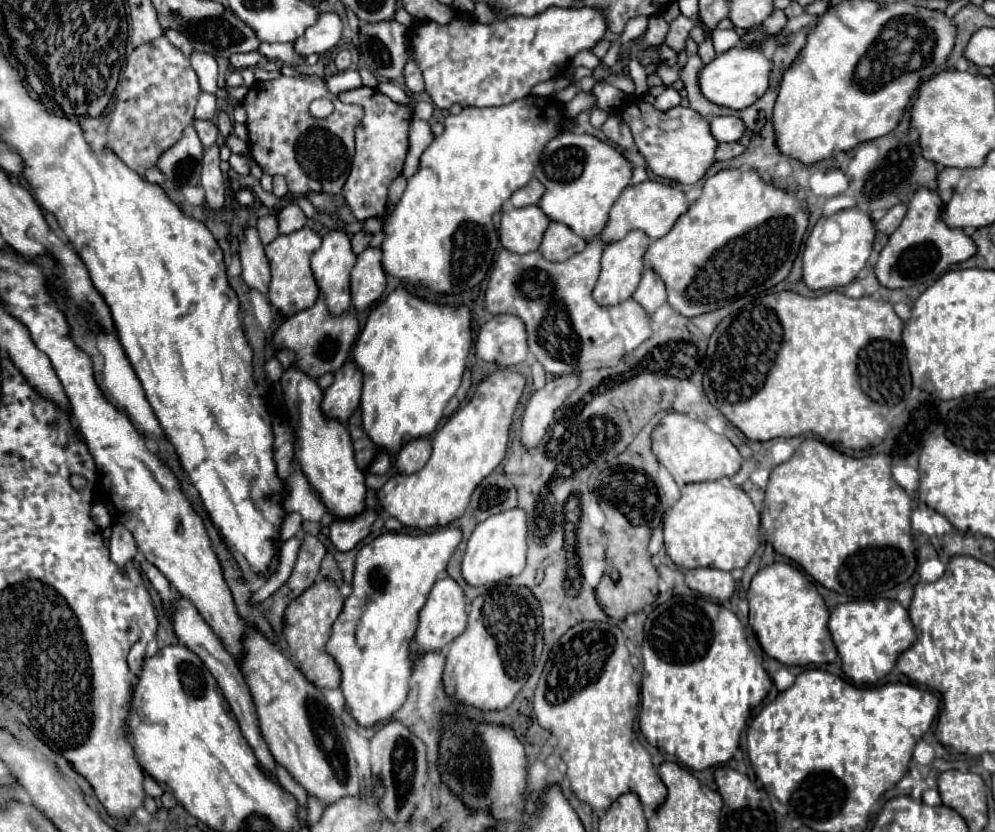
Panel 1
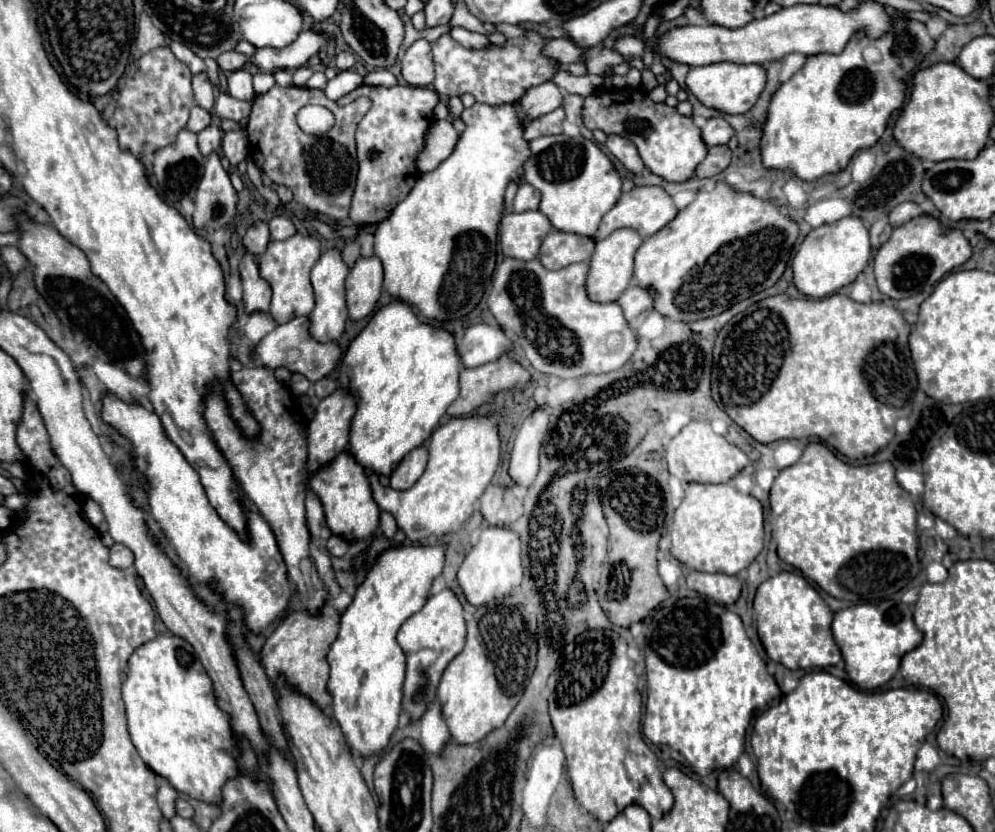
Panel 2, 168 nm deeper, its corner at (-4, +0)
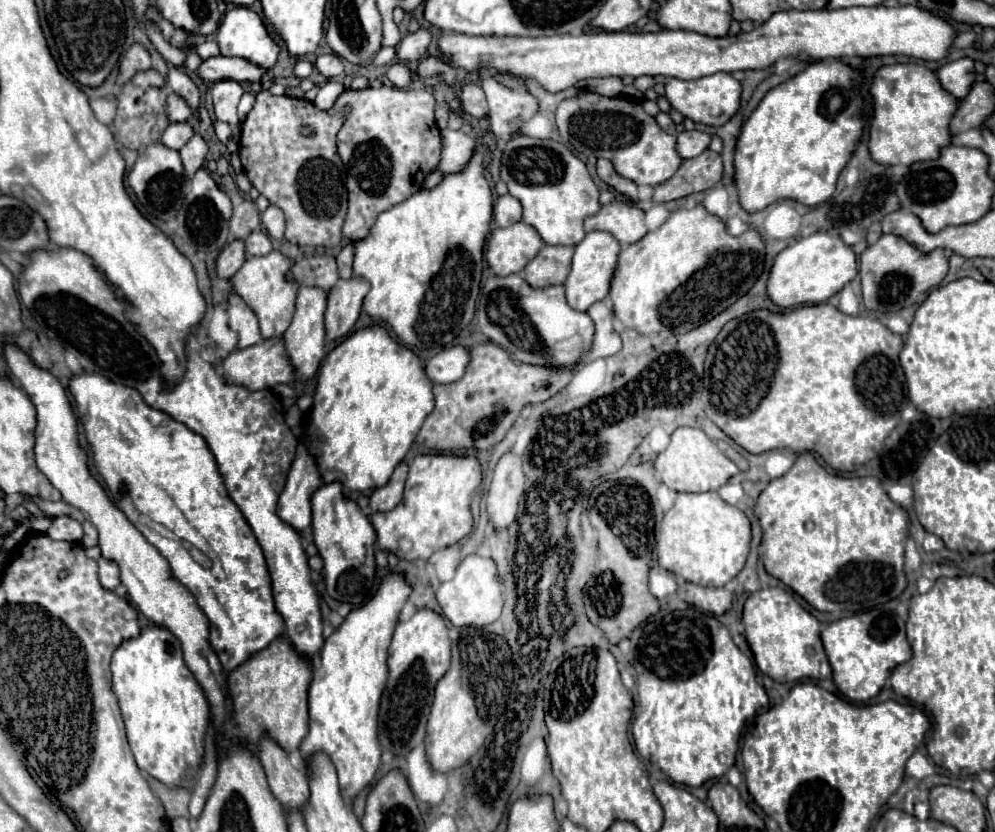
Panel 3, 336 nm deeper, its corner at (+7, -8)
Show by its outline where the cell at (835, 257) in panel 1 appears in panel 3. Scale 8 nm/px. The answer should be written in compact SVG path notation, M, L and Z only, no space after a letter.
M814 233L810 237L792 241L784 251L776 255L766 283L766 293L778 307L824 303L826 299L836 295L848 281L852 281L856 273L856 255L848 245L842 243L840 237Z

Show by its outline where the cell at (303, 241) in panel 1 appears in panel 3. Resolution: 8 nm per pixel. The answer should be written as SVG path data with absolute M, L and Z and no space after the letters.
M272 251L264 257L248 257L238 273L230 279L232 291L246 301L246 305L256 313L260 321L260 331L264 339L282 337L288 329L294 315L294 301L298 293L298 285L286 281L286 271L292 267L292 261L278 251Z

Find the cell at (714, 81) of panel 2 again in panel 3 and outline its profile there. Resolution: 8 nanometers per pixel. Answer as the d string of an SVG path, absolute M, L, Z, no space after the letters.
M714 73L708 77L700 77L694 81L682 81L682 79L670 79L664 85L666 93L664 97L670 101L672 109L682 113L684 117L692 119L694 123L704 123L712 127L724 125L740 107L740 93L742 85L736 81L730 73Z

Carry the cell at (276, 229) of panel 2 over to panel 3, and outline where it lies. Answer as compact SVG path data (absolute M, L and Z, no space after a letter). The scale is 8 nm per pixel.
M250 233L248 239L244 241L244 245L246 245L246 255L250 255L250 257L268 255L272 251L272 243L266 233Z

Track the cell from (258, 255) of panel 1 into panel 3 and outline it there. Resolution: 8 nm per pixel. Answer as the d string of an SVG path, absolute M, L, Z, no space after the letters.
M232 293L228 297L226 311L228 311L230 329L238 333L238 349L244 349L244 347L250 347L250 345L256 345L258 341L262 341L256 315L252 313L252 309L248 309L248 305L244 305L244 301L240 301L240 297L236 297Z

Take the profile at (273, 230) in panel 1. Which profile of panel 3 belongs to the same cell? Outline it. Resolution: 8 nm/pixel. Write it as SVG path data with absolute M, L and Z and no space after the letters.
M232 241L222 249L222 253L216 259L216 275L220 279L230 279L246 261L244 253L244 241Z

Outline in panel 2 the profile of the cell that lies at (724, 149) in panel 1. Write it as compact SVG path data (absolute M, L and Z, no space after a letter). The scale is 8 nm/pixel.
M717 145L709 149L707 159L697 167L697 177L713 177L717 173L721 173L723 169L727 169L727 165L731 163L731 149L727 145Z

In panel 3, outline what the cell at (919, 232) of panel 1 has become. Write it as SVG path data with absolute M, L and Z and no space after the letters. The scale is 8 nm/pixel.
M882 235L874 245L870 245L860 255L860 277L862 277L862 297L864 305L870 311L892 313L902 307L916 303L918 293L924 293L946 277L948 259L946 251L936 249L928 255L922 255L914 245L898 235Z

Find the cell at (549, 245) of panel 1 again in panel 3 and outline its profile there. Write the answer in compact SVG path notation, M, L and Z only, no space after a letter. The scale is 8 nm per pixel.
M542 247L540 253L524 267L524 279L534 289L562 285L572 263L572 247Z

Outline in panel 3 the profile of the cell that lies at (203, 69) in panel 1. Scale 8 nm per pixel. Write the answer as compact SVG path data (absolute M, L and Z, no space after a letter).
M168 93L168 101L166 101L166 113L168 113L168 121L170 123L178 123L178 121L186 121L192 111L188 107L188 103L176 95L176 93Z

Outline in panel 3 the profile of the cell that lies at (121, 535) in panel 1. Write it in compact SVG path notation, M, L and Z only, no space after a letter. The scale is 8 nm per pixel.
M100 557L98 559L98 579L104 589L114 591L120 585L120 569L114 561Z

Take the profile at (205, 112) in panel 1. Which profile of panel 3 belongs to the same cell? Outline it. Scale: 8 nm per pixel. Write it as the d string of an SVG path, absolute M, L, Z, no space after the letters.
M170 123L168 129L160 137L160 143L166 145L168 149L180 151L188 143L188 139L192 135L194 135L194 131L192 131L190 125L186 125L186 123Z

